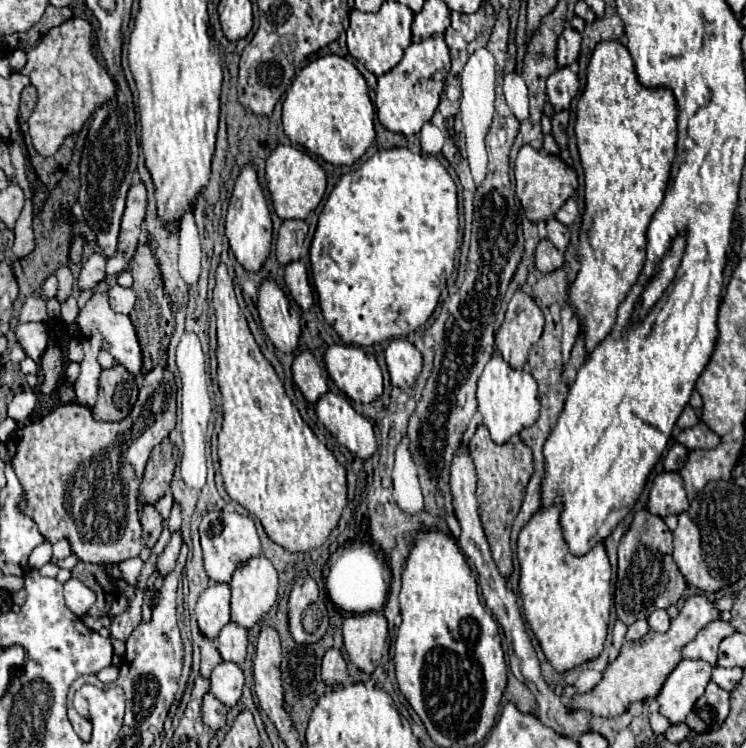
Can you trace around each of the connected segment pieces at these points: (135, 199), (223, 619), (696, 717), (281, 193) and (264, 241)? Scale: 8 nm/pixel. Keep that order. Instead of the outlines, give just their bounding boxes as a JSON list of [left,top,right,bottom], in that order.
[[106,182,146,276],[194,582,230,642],[686,682,730,732],[266,146,326,220],[226,164,272,272]]

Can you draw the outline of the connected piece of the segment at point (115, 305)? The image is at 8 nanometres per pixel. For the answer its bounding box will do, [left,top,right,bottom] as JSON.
[108,284,136,314]

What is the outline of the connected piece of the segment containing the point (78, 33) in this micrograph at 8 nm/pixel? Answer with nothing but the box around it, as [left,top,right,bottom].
[20,18,116,156]

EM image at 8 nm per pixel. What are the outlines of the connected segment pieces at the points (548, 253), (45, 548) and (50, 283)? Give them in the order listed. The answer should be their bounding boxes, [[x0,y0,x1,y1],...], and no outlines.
[[536,240,564,274],[30,542,52,570],[42,276,58,300]]

